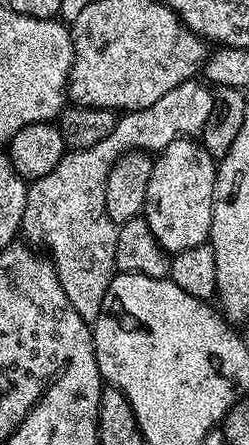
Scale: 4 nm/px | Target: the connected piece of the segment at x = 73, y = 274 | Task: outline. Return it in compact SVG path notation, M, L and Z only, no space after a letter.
M199 81L182 83L177 89L169 89L161 101L153 101L140 111L128 111L118 116L113 133L105 137L105 141L97 141L97 145L89 145L89 149L80 151L68 150L63 160L53 169L53 173L45 173L45 177L34 180L27 188L27 200L25 201L25 213L21 235L28 244L44 243L47 246L46 254L55 264L55 272L61 281L61 287L65 289L65 295L81 313L81 317L93 321L101 313L101 305L105 301L105 293L109 289L111 280L115 278L115 254L117 253L117 237L119 227L109 217L105 209L105 185L109 181L109 173L113 165L122 155L128 155L130 151L145 151L158 153L165 149L173 141L184 137L195 137L203 130L206 123L211 122L217 111L217 99L210 86Z

